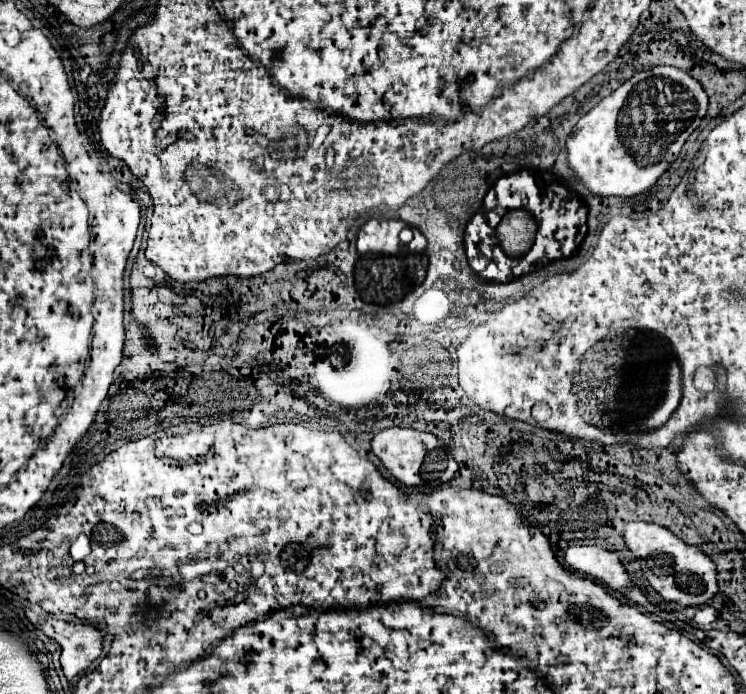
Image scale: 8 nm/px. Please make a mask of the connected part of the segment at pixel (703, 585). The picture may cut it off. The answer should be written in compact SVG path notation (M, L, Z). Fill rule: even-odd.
M632 521L632 523L626 523L624 541L626 541L626 547L634 553L634 557L646 563L648 583L666 601L674 601L678 605L704 605L716 595L718 591L716 565L710 561L706 553L686 545L670 529L656 523Z

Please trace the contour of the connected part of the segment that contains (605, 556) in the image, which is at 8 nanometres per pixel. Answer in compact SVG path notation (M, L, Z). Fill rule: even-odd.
M570 547L564 553L564 565L614 591L622 591L630 583L618 555L602 547Z

